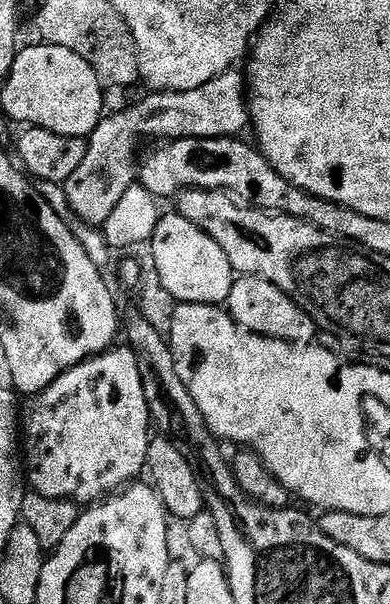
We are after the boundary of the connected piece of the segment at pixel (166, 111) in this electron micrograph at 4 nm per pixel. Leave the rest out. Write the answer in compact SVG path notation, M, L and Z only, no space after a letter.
M237 69L224 71L219 77L207 81L199 89L190 91L175 91L172 93L153 93L148 96L146 103L141 103L137 111L129 107L118 115L102 118L97 125L97 130L88 136L89 148L86 151L85 160L79 165L73 176L64 184L69 187L66 195L69 198L71 209L78 214L83 222L92 225L108 224L118 214L121 202L129 191L129 186L135 183L135 159L133 163L133 150L137 147L137 138L140 135L150 135L157 141L172 141L175 139L224 139L226 137L241 137L251 123L251 103L247 98L247 79Z

